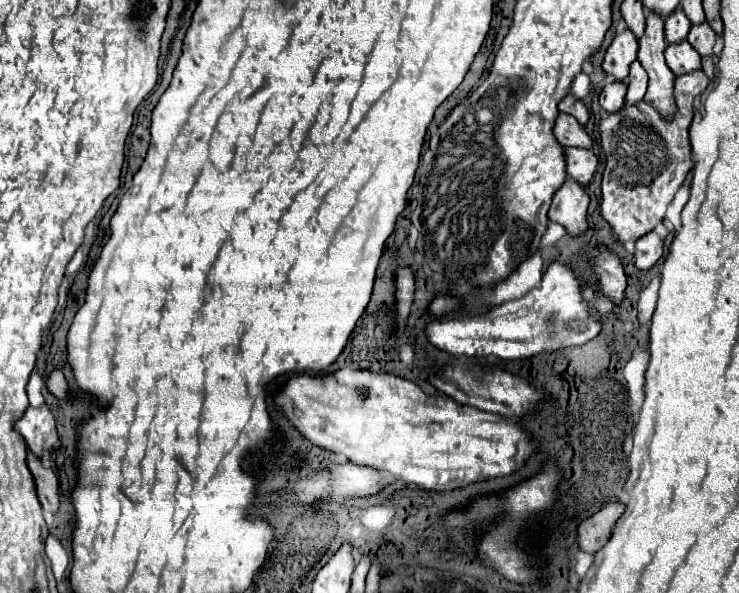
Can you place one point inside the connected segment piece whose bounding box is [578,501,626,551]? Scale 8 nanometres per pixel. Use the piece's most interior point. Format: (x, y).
(592, 533)

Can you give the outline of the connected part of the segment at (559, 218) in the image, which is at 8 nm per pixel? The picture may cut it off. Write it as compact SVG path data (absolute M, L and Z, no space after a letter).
M566 179L560 189L554 193L548 217L568 229L570 235L582 233L586 223L586 209L588 209L588 193L582 185L576 185L576 181Z

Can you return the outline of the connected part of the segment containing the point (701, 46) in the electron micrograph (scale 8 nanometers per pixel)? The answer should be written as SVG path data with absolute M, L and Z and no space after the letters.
M704 21L704 23L692 25L692 29L690 29L690 33L688 33L688 41L690 41L690 45L704 57L704 55L712 55L712 47L714 47L716 35L714 35L714 31L710 29L708 21Z

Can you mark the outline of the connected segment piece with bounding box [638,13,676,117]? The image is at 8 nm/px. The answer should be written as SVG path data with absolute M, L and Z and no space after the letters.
M648 13L646 31L642 35L640 49L638 49L638 61L642 63L642 67L650 77L648 93L644 99L648 99L664 117L670 117L676 111L674 97L672 97L674 73L664 61L666 37L662 37L662 21L664 17Z

